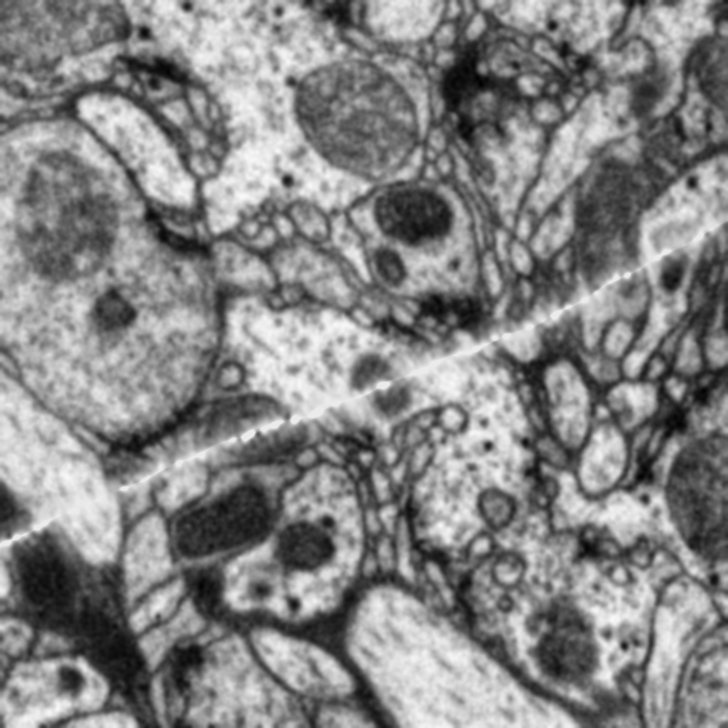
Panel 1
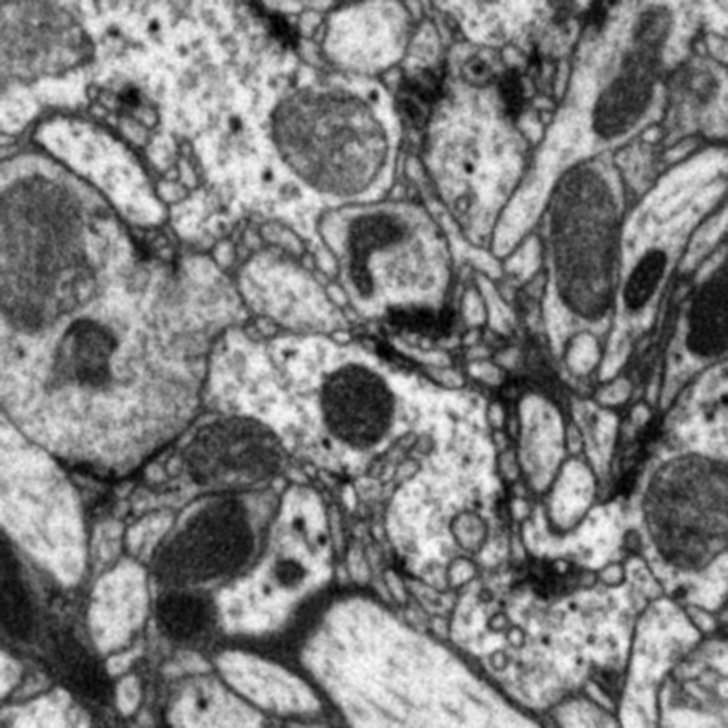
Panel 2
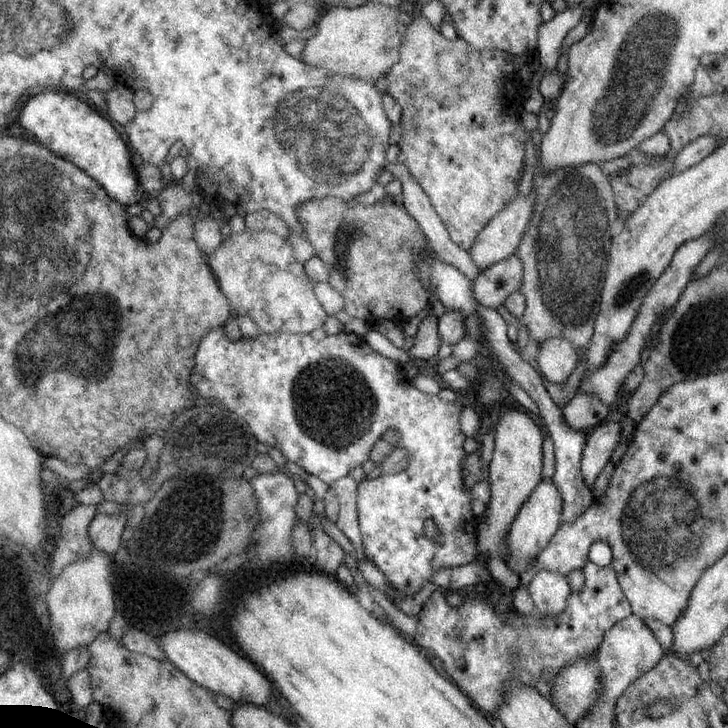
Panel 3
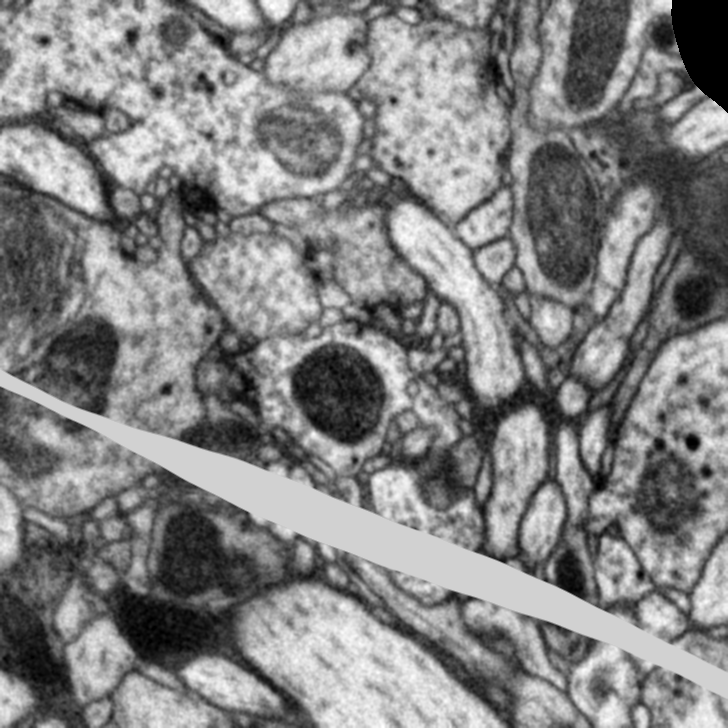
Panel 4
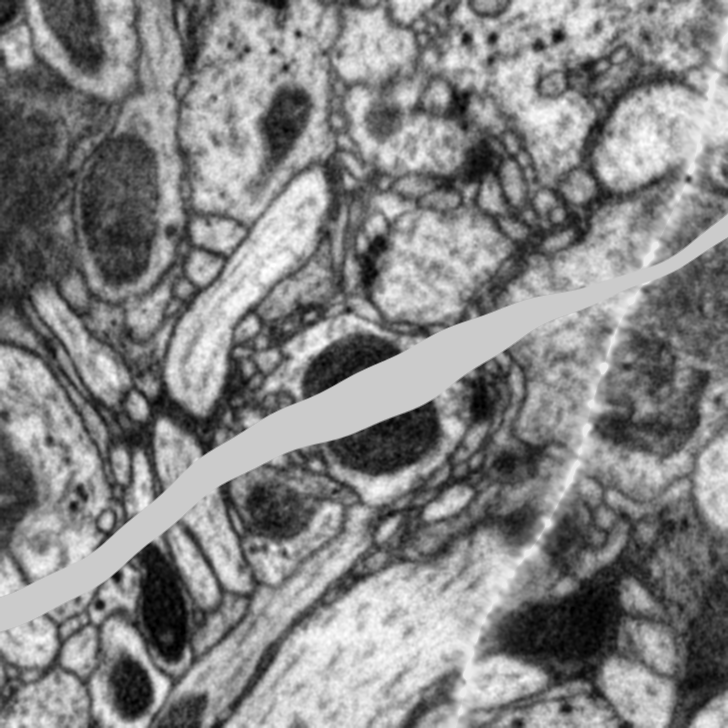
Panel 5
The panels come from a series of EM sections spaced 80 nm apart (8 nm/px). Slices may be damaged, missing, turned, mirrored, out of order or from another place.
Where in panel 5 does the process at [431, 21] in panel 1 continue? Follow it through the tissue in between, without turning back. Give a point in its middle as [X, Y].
[367, 49]

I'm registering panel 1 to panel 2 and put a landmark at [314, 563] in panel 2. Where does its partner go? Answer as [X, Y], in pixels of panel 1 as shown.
[340, 535]

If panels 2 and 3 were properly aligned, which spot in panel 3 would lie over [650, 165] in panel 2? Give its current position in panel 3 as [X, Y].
[640, 179]

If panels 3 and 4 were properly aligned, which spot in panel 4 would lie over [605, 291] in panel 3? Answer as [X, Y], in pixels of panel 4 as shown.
[598, 254]

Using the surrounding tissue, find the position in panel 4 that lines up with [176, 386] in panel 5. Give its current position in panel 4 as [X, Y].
[515, 387]

